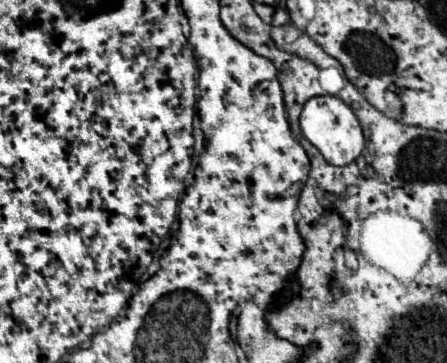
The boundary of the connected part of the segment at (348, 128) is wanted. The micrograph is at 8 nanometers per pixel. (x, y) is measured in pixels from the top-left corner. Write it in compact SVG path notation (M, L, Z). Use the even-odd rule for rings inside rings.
M322 95L322 97L312 97L300 115L300 129L304 137L324 155L324 159L330 165L344 166L360 156L364 149L364 135L362 127L354 115L354 111L334 95Z

